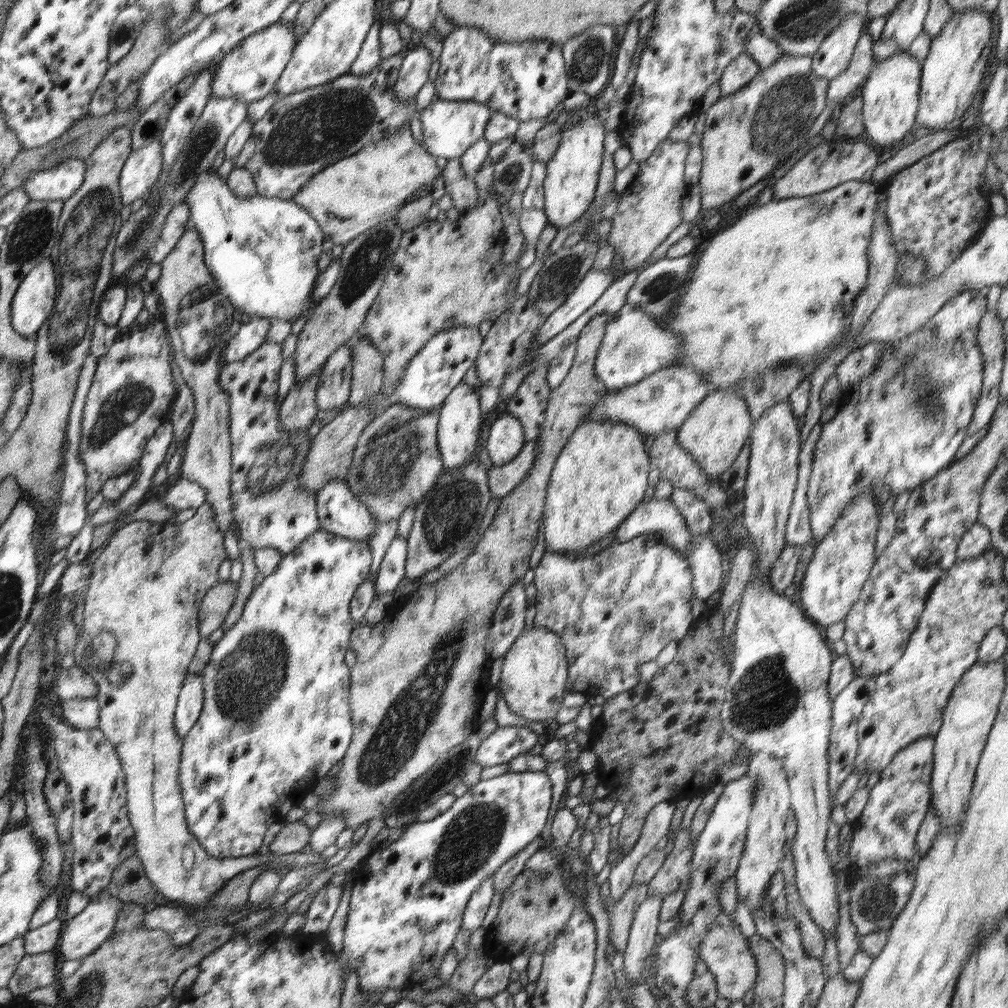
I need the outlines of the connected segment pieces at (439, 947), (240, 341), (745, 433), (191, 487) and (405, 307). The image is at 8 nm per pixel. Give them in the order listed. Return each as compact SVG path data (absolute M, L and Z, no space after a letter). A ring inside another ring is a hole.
M506 772L502 776L490 778L490 780L480 780L476 785L469 788L463 796L458 797L454 804L432 820L426 822L415 821L414 824L404 828L403 834L396 842L387 848L373 850L365 859L360 861L364 864L360 870L377 870L368 874L364 882L358 882L358 874L355 873L354 884L351 890L351 899L349 911L347 914L347 923L344 927L343 950L338 952L349 964L350 970L356 971L358 976L358 986L364 992L387 990L389 988L406 988L412 982L421 983L430 978L439 978L438 969L442 964L442 959L447 950L453 946L456 933L460 930L462 924L462 915L466 908L466 903L471 899L473 892L481 886L481 884L490 875L493 874L508 860L512 858L516 852L523 850L532 842L546 833L546 820L550 816L550 806L552 806L551 783L546 772Z
M251 316L250 320L242 324L238 332L226 342L223 363L238 362L251 355L266 341L269 328L270 321L267 317Z
M734 387L718 389L708 396L690 413L679 426L677 439L680 446L700 465L713 482L735 461L742 447L749 440L753 428L751 411L743 397Z
M178 479L171 483L166 496L162 496L161 503L166 507L177 510L176 514L187 508L199 508L206 501L207 490L198 483L188 479Z
M490 163L484 164L478 171L476 183L480 200L476 208L464 212L456 221L426 219L419 226L405 232L400 239L400 248L394 254L393 267L387 272L374 304L360 328L351 336L351 344L359 338L367 338L382 354L385 381L381 393L388 399L391 399L408 362L437 332L450 328L453 324L478 327L484 320L494 322L518 298L515 294L520 276L518 264L504 265L501 262L505 239L501 204L494 195L492 174L493 167Z

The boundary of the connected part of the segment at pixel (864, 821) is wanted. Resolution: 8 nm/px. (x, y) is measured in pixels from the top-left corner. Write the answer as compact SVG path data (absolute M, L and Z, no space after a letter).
M925 737L919 739L918 741L910 744L907 748L900 750L892 762L888 764L888 767L884 768L880 774L880 780L878 783L874 785L869 790L869 799L867 800L866 806L864 810L860 813L860 816L853 824L853 840L852 844L850 844L850 851L848 852L847 856L849 856L852 860L851 869L854 876L866 878L867 876L867 866L869 864L874 864L874 862L879 862L880 860L911 860L912 856L914 856L915 851L915 844L916 844L916 836L918 834L918 830L924 818L928 814L930 809L930 801L931 801L931 788L929 787L930 782L932 780L932 770L933 770L933 747L934 747L934 737Z

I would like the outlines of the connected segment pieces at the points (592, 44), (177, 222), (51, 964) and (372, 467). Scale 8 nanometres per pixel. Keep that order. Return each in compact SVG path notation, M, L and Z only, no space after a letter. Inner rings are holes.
M592 26L575 34L561 45L570 92L585 92L590 97L599 95L608 86L608 61L614 48L615 26Z
M186 203L173 208L167 220L164 221L162 233L160 233L160 237L156 240L156 245L152 250L150 257L152 264L162 263L164 258L176 247L178 240L185 234L189 226L188 217L190 217L190 209Z
M48 951L37 955L24 955L11 974L6 988L16 998L26 996L38 988L54 986L58 978L56 955Z
M392 403L383 414L376 416L376 419L372 419L372 422L364 427L363 434L356 443L353 464L349 467L350 474L344 478L344 482L350 487L354 498L373 512L377 526L398 520L400 513L410 506L416 508L444 471L437 443L438 423L439 413L428 414L405 404Z

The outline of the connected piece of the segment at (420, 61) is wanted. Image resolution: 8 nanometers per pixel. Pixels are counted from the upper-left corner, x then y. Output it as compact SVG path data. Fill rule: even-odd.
M414 45L405 53L394 87L395 97L399 98L397 101L414 100L420 88L426 84L431 62L430 51L424 46Z

